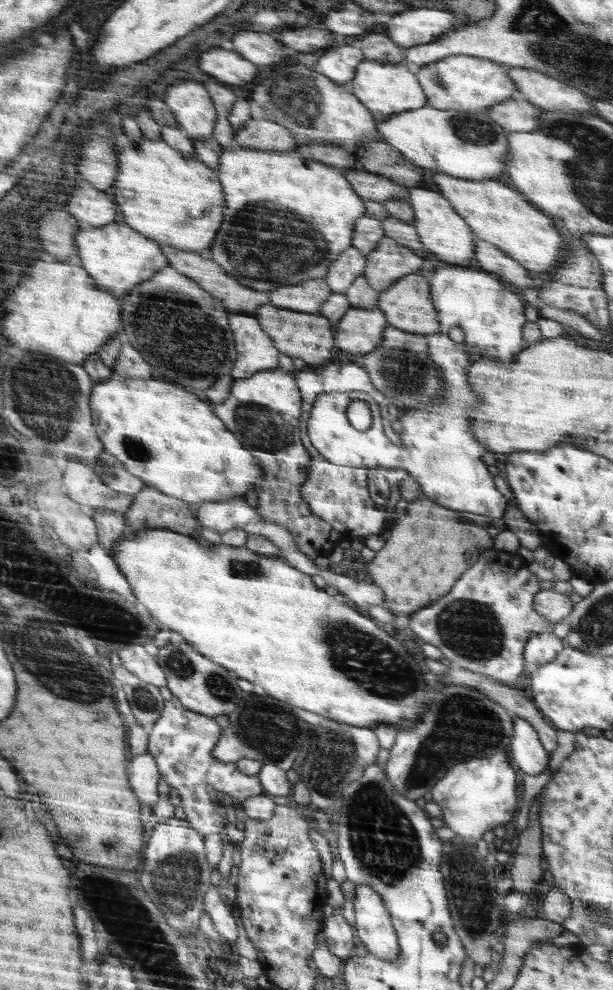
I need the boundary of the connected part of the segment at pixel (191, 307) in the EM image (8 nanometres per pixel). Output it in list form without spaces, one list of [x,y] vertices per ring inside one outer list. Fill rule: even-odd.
[[[164,266],[148,281],[141,282],[124,297],[126,302],[126,342],[130,342],[142,358],[152,366],[156,380],[170,380],[184,390],[200,394],[214,381],[230,374],[237,354],[234,335],[229,325],[230,312],[185,274]],[[190,380],[202,380],[204,386],[184,386]]]

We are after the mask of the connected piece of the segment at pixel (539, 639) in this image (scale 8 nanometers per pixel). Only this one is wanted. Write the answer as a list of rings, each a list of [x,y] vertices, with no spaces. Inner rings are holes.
[[[553,632],[532,635],[525,644],[523,658],[528,668],[552,662],[563,649],[561,638]]]

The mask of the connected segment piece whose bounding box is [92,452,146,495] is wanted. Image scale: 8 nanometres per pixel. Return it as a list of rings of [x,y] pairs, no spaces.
[[[102,452],[97,458],[97,464],[92,467],[103,483],[112,490],[122,494],[134,495],[140,492],[146,484],[133,474],[124,470],[122,463],[109,452]]]

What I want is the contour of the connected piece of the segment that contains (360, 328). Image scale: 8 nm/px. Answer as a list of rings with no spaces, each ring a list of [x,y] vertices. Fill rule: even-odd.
[[[351,306],[334,328],[336,349],[346,351],[356,359],[374,352],[388,326],[384,311]]]

